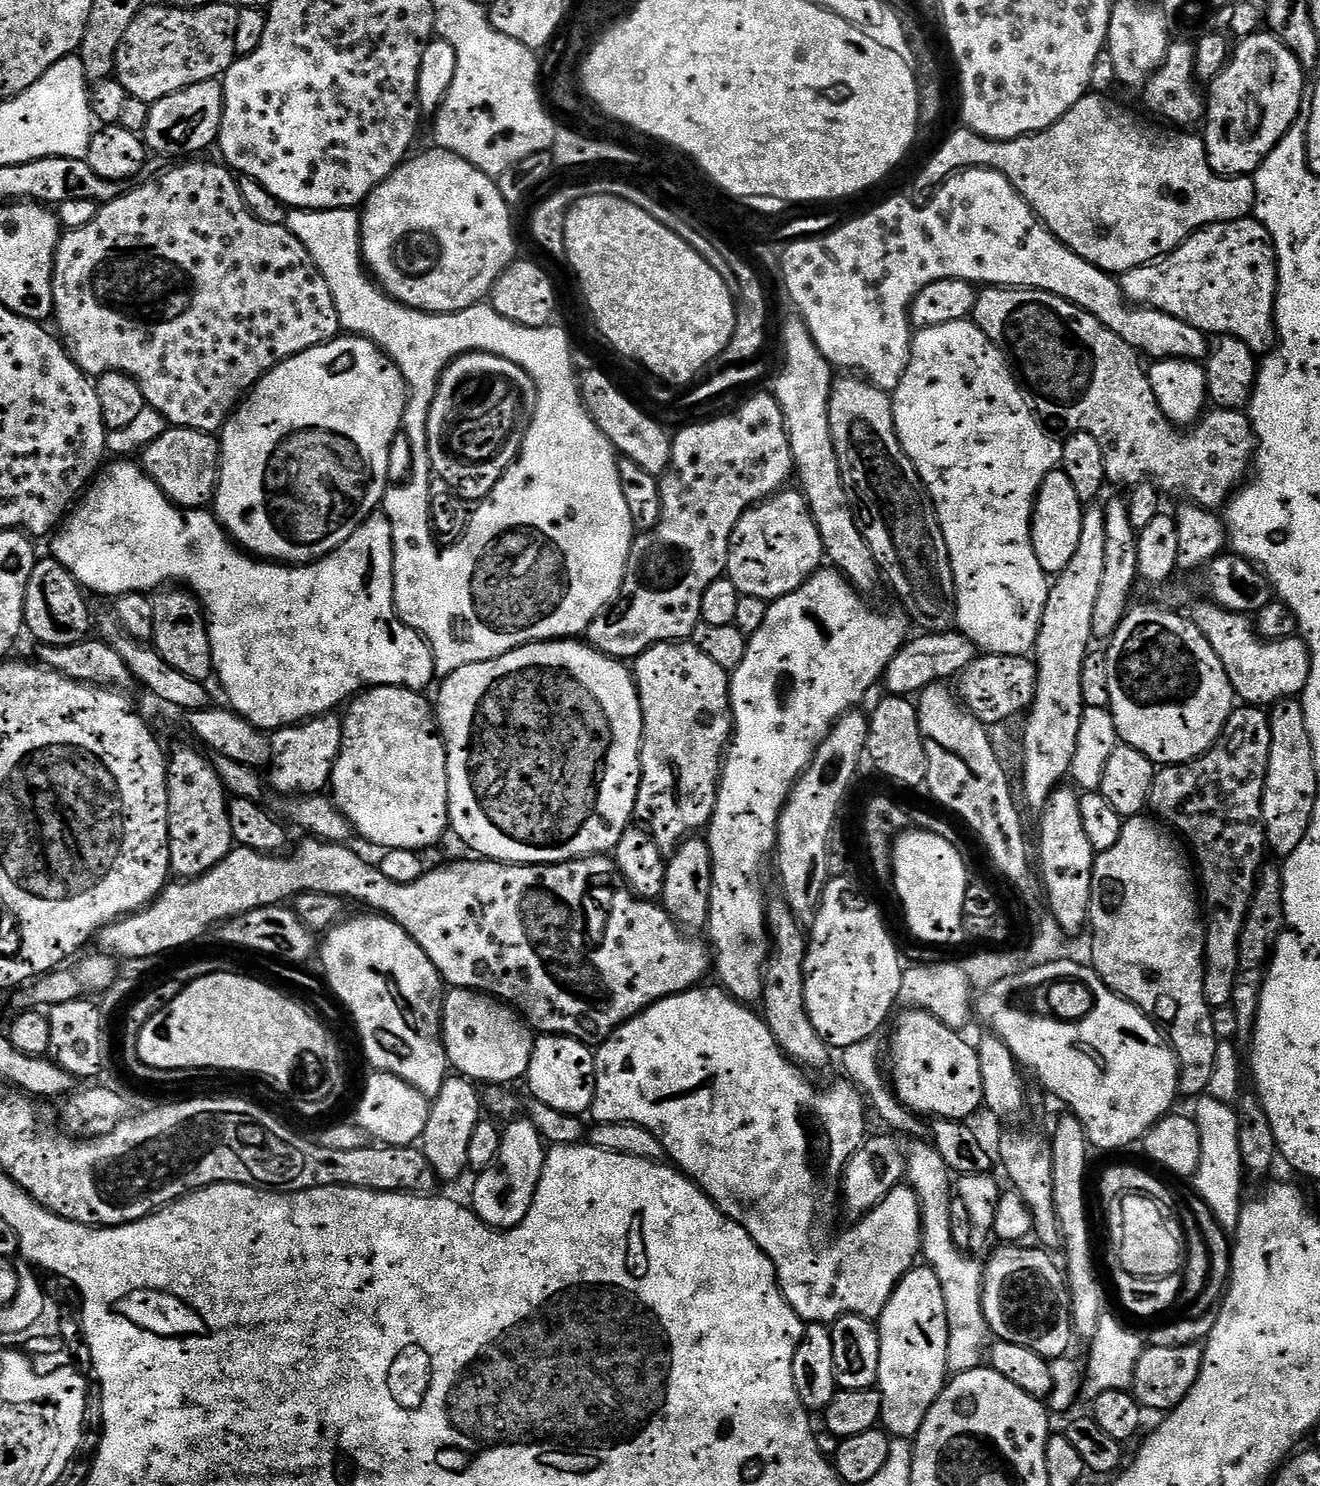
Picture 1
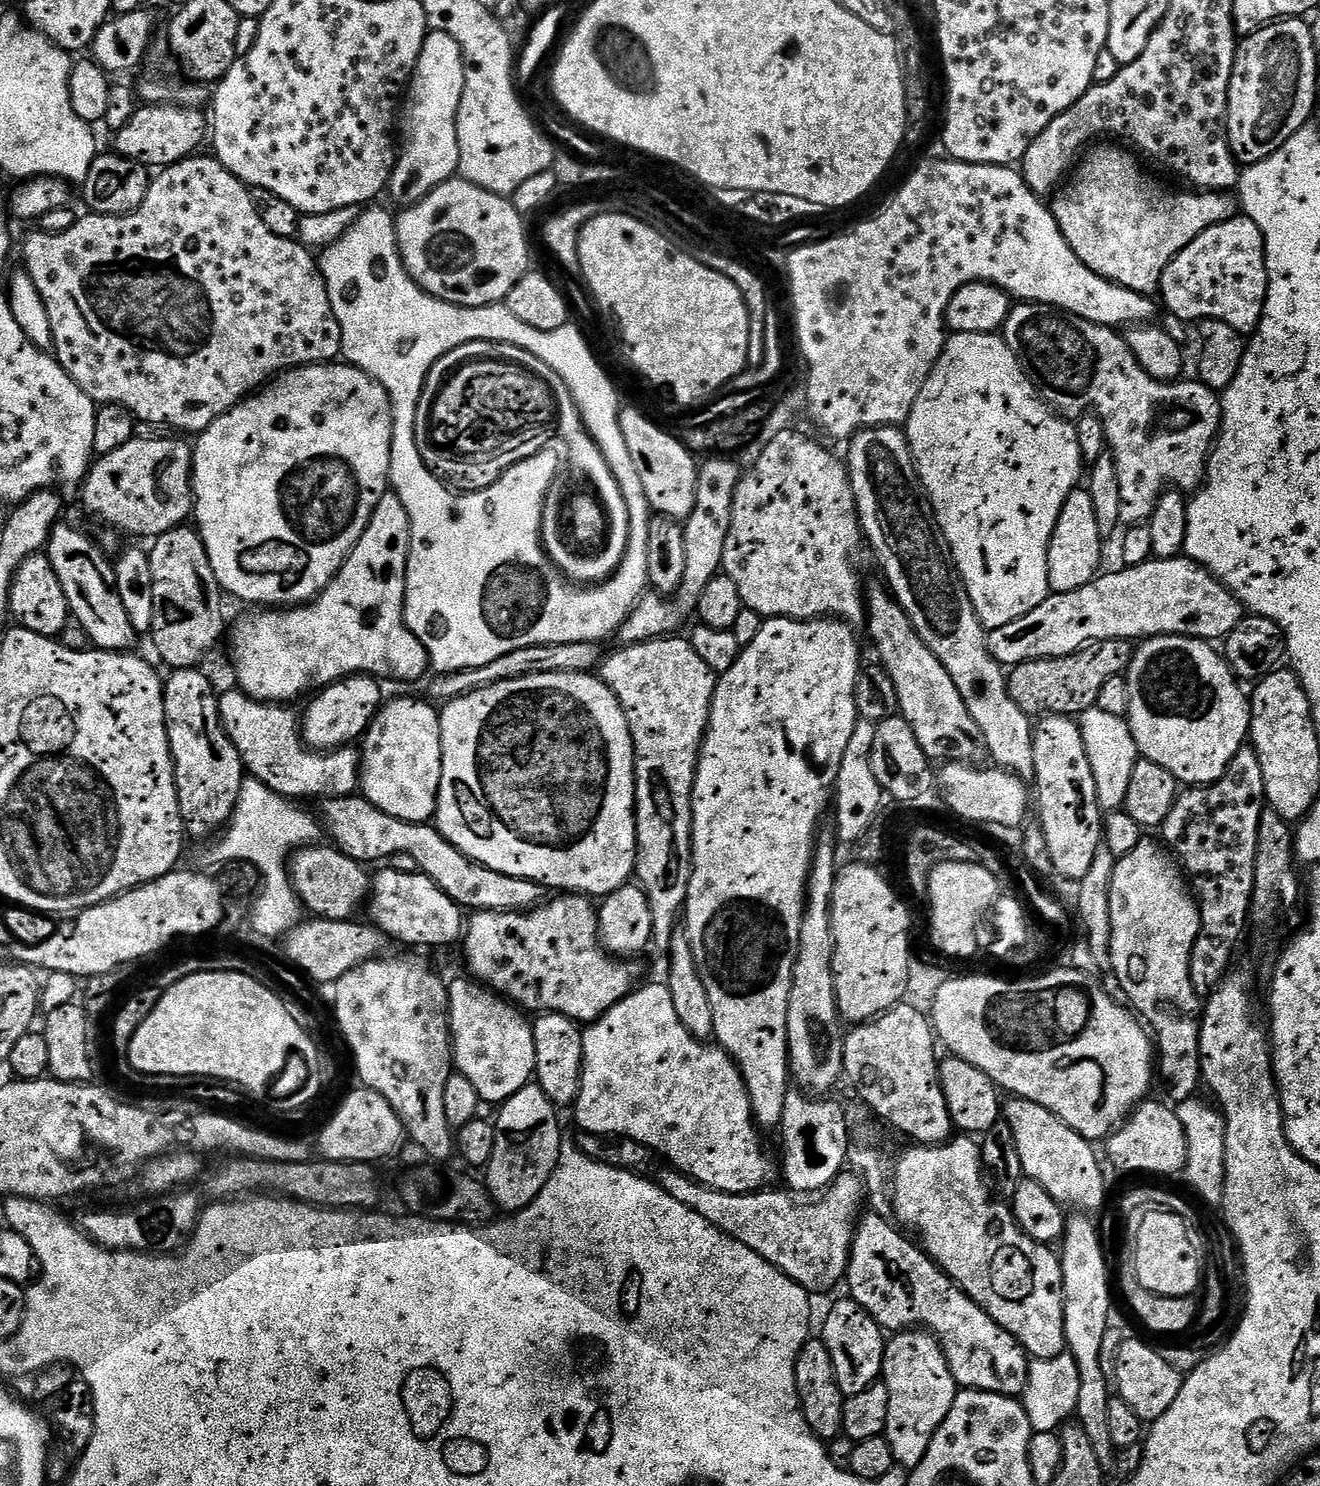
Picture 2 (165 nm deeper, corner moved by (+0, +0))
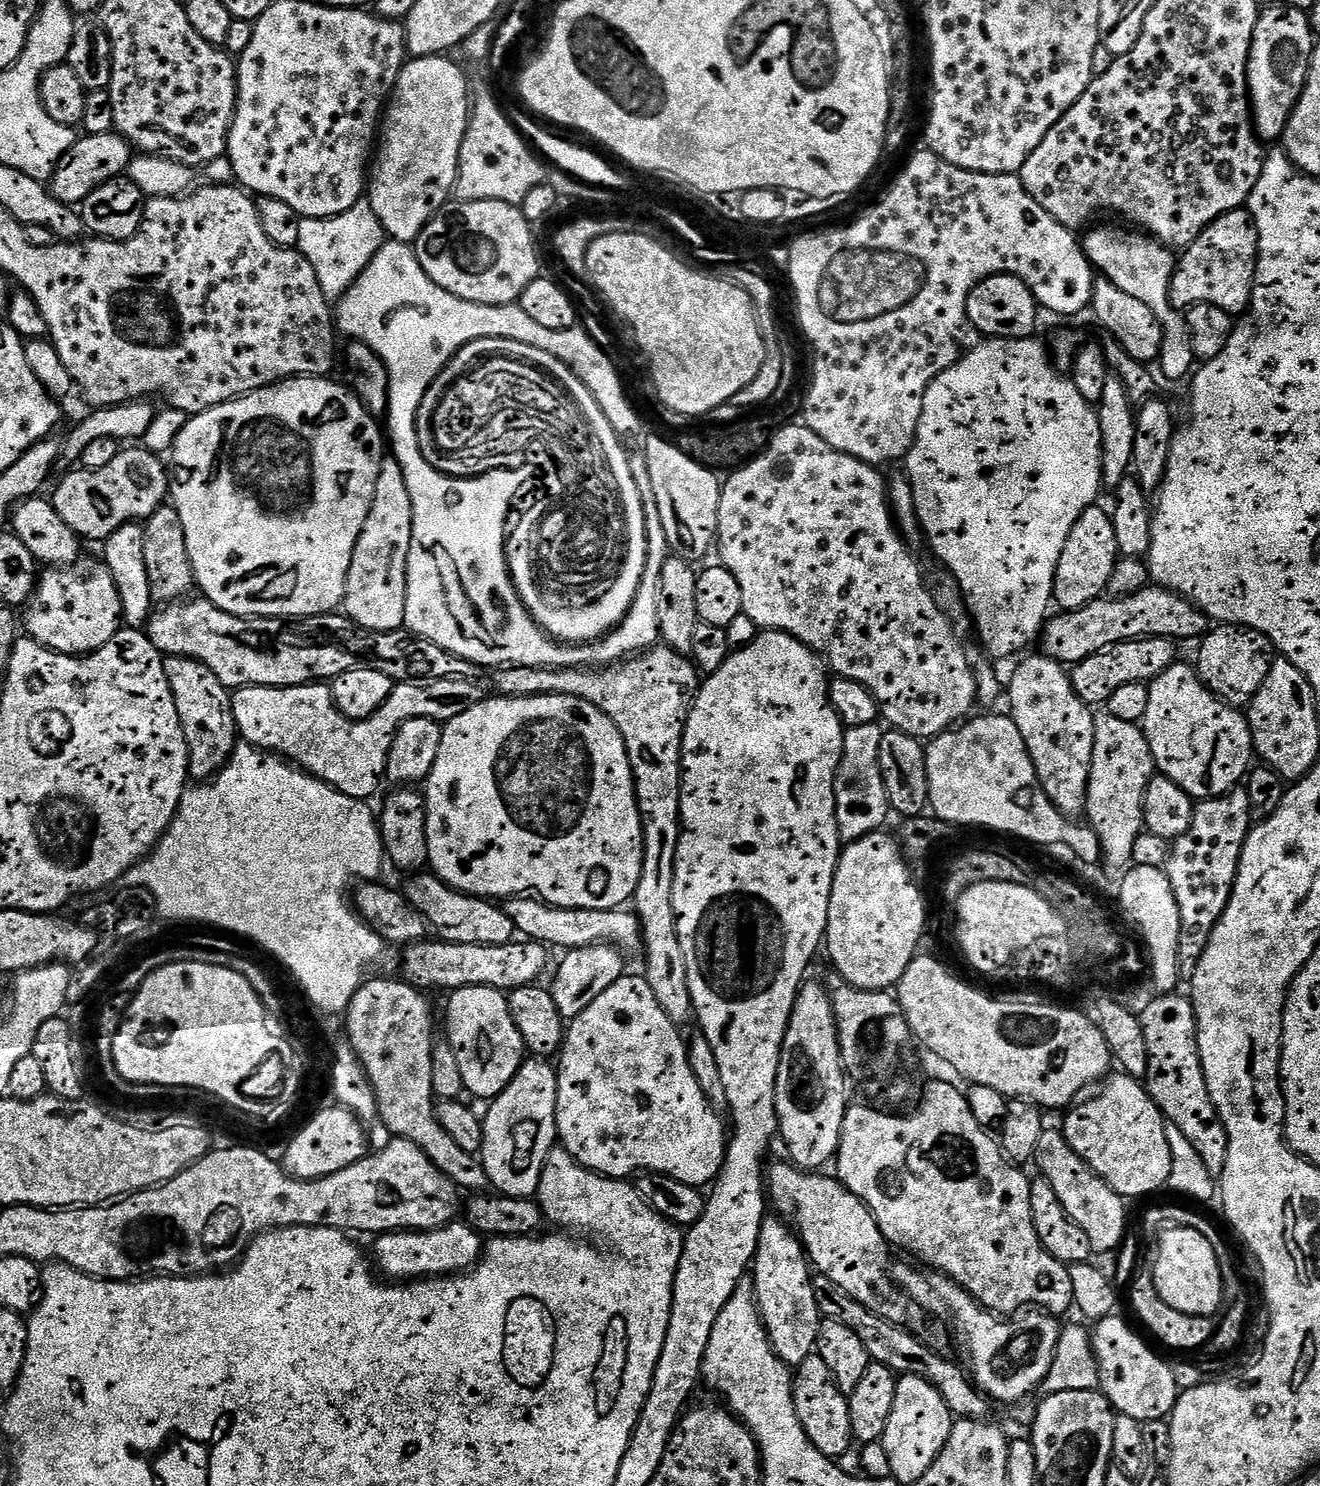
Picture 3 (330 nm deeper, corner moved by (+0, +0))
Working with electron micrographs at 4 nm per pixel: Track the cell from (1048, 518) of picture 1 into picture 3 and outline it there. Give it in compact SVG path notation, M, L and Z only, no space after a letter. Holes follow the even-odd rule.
M1100 506L1087 508L1082 518L1074 522L1074 530L1070 530L1070 538L1066 538L1066 550L1062 550L1062 558L1058 558L1056 585L1052 591L1055 603L1061 604L1059 607L1063 611L1072 612L1101 599L1110 582L1110 574L1114 574L1119 550L1111 515L1103 512Z

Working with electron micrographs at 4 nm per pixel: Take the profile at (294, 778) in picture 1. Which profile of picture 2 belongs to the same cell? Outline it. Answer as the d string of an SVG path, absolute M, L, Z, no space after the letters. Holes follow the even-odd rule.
M357 674L321 687L307 701L308 709L302 712L302 735L305 745L318 752L330 752L355 745L367 732L376 713L380 711L380 684L381 681L375 676Z

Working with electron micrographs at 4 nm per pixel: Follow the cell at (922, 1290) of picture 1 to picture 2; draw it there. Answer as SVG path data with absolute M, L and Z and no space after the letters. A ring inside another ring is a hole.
M901 1330L891 1337L884 1346L884 1370L882 1383L888 1391L888 1413L884 1437L890 1442L890 1450L894 1450L894 1458L901 1469L911 1470L922 1462L938 1426L950 1412L958 1385L950 1374L950 1366L944 1357L944 1351L936 1337L927 1330Z

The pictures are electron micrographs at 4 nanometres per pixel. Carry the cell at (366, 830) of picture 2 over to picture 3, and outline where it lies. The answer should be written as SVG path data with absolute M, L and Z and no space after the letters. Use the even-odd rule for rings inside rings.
M527 895L505 899L502 907L510 922L514 922L517 933L537 944L557 944L560 950L585 948L591 944L610 944L621 950L629 950L639 949L642 944L640 920L632 910L599 912L581 908L555 908L553 904L546 904L539 898L529 898Z

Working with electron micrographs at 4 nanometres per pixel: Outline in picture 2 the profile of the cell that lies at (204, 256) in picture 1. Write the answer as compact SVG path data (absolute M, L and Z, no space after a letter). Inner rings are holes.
M193 154L187 160L159 169L151 177L146 198L142 206L125 216L98 216L84 214L77 219L70 230L62 234L50 234L39 230L24 244L23 267L30 274L42 302L46 302L46 314L50 314L52 348L60 365L74 378L74 382L84 393L95 400L97 405L121 404L130 410L141 424L151 424L164 428L177 428L177 433L206 431L222 414L226 414L235 404L253 395L261 386L286 372L290 368L305 368L307 364L327 364L341 355L342 334L338 318L330 306L330 294L320 272L317 257L299 239L278 238L258 218L258 210L252 201L248 185L241 182L230 170L226 170L211 155Z

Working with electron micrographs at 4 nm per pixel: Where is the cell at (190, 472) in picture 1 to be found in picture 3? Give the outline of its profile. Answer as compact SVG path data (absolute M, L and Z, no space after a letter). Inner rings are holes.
M128 446L121 450L118 458L114 458L114 462L109 462L106 466L101 468L80 466L69 471L72 473L62 477L60 485L50 493L54 510L58 510L58 518L62 518L62 522L66 522L66 526L70 526L70 530L74 530L77 536L85 541L97 540L97 542L107 540L110 534L114 534L114 530L122 526L147 520L159 508L165 507L170 496L170 472L166 464L164 469L164 464L160 460L163 459L157 453L150 452L143 446Z

